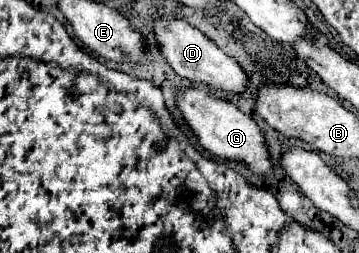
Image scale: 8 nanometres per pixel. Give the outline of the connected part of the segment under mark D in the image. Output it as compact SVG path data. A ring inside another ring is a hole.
M160 19L154 23L154 35L158 39L158 45L160 45L164 59L170 63L170 67L180 77L204 83L212 89L236 93L236 95L242 95L248 91L250 79L248 79L246 71L232 57L228 57L220 47L216 47L214 41L210 41L204 33L200 33L196 27L188 25L186 21L178 21L178 19L162 21Z

